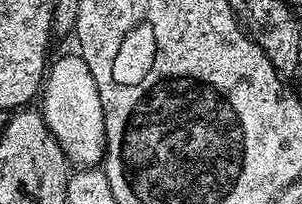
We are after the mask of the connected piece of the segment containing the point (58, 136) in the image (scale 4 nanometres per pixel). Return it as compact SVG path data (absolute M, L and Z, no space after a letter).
M73 53L74 55L62 55L58 60L49 64L48 70L44 76L44 86L40 91L40 110L42 112L42 122L46 123L50 132L54 134L54 140L60 145L60 149L66 154L67 164L73 165L78 169L94 169L103 162L106 153L106 134L104 133L104 113L102 112L102 106L98 100L98 94L96 93L96 81L92 81L92 73L88 73L88 65L83 61L81 54Z

